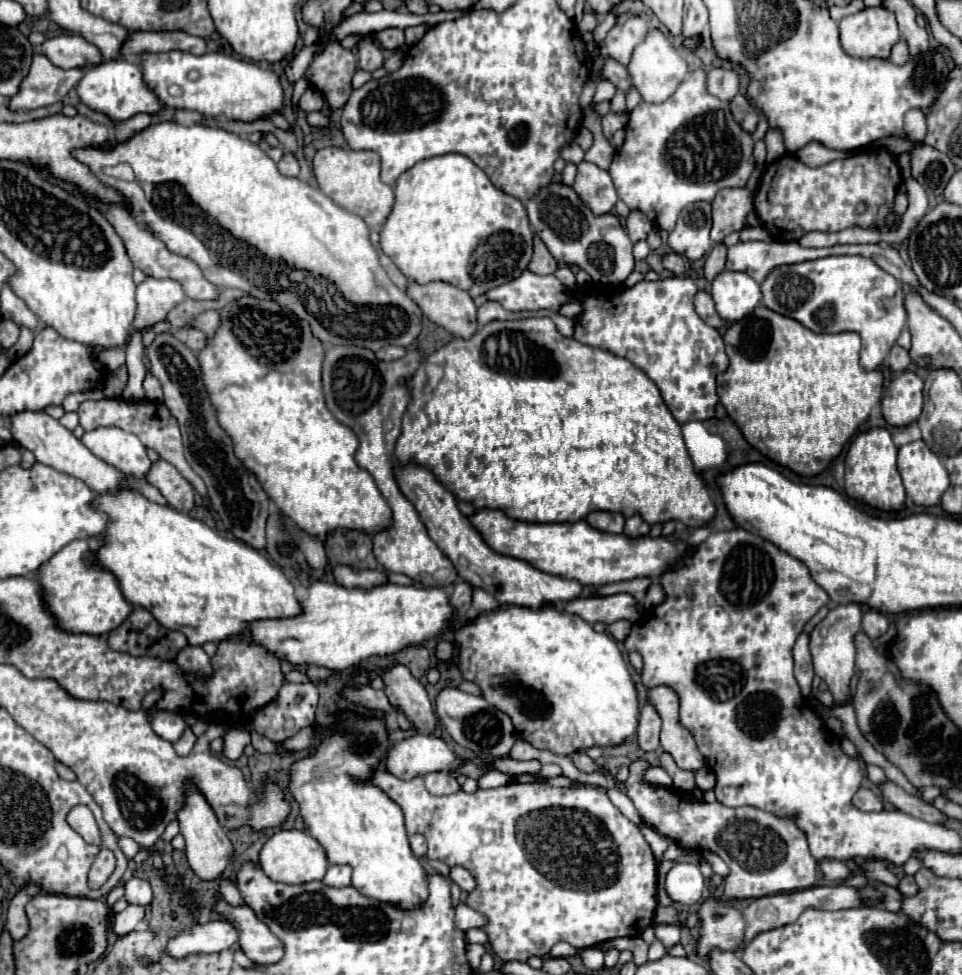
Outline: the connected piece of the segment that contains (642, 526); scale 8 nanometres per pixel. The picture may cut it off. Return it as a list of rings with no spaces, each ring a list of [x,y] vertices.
[[[632,515],[626,519],[626,525],[624,525],[624,535],[626,537],[632,537],[632,539],[638,539],[638,537],[646,537],[650,531],[648,523],[640,517],[640,515]]]

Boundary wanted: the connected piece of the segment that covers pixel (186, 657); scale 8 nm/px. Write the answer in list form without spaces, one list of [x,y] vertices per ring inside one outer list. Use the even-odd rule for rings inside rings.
[[[184,647],[178,655],[176,655],[176,663],[184,669],[184,671],[192,671],[198,675],[210,675],[210,657],[202,651],[202,647]]]

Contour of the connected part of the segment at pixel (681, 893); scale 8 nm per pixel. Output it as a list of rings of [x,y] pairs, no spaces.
[[[676,861],[666,875],[666,891],[676,903],[694,905],[702,899],[704,893],[704,877],[696,863],[680,863]]]

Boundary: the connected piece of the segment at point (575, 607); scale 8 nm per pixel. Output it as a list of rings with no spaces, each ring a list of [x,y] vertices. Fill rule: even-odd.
[[[618,593],[618,595],[608,595],[608,597],[580,597],[574,601],[568,601],[564,605],[566,613],[578,615],[588,623],[614,623],[618,619],[628,619],[636,621],[640,619],[638,605],[632,595],[628,593]]]

